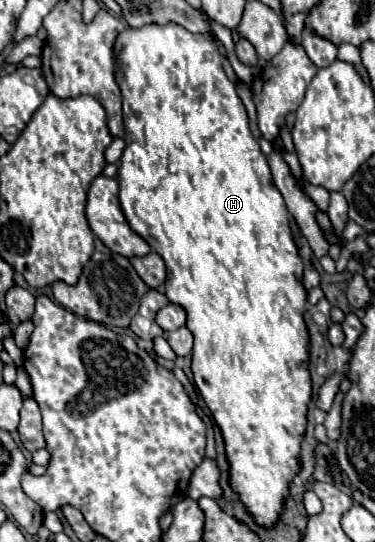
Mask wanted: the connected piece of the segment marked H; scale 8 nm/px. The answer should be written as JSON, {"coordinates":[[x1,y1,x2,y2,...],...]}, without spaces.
{"coordinates":[[149,24,143,28,125,28,117,42,115,42,116,71,115,78,119,82,121,94,123,94,123,124,125,124,125,142,127,148,121,156,121,166,117,180,119,182,119,200,123,214,129,222,129,226,165,260,167,266,167,282,165,282,165,296,173,304,181,304,187,312,187,328,191,330,195,338,193,346,193,376,195,386,207,406,213,412,215,422,219,424,223,438,225,438,225,450,231,464,231,486,239,494,241,502,253,512,259,524,273,526,277,522,277,514,281,510,283,498,287,496,287,484,299,470,299,448,301,438,307,424,307,402,311,398,311,378,307,370,307,344,309,334,303,322,303,306,307,302,307,290,301,284,303,276,303,262,297,252,297,246,293,242,291,234,291,214,287,212,287,206,283,202,283,196,275,188,269,172,269,164,265,154,261,152,257,140,253,138,249,124,247,124,247,112,237,96,235,84,229,82,229,78,223,72,223,66,219,66,219,50,213,42,205,40,201,34,191,34,185,28,177,24,157,26]]}

